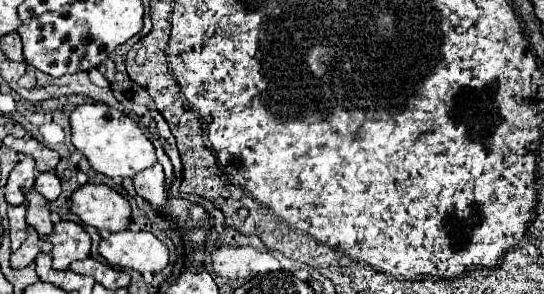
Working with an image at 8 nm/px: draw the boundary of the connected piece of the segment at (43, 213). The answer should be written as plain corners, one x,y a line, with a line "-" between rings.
31,188
29,194
25,196
25,204
29,226
33,226
39,234
51,234
53,222
49,220
49,202
37,190

